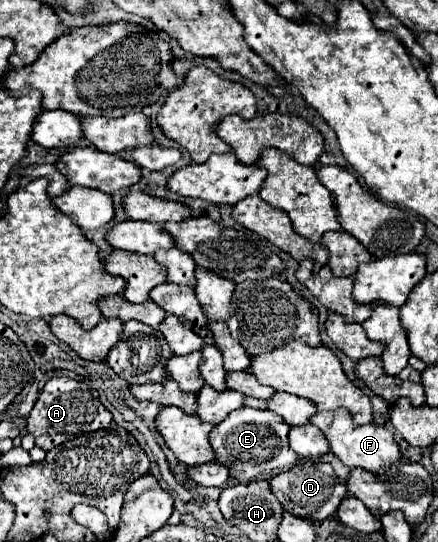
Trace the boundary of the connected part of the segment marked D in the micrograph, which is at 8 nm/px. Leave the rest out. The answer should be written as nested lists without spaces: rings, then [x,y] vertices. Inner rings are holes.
[[[305,461],[301,465],[295,465],[293,469],[271,477],[269,485],[285,511],[309,521],[323,521],[331,517],[347,495],[347,487],[339,483],[333,467],[323,461]]]

